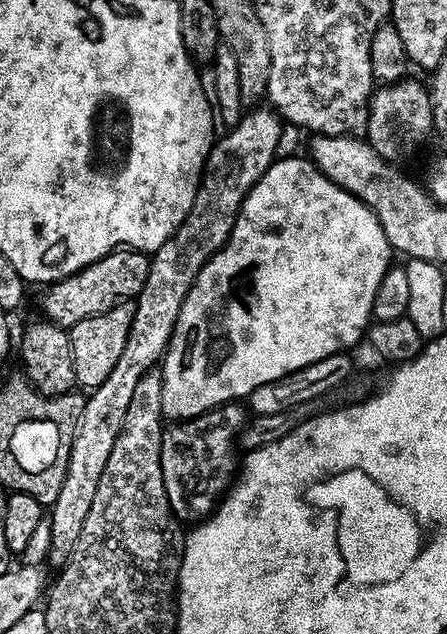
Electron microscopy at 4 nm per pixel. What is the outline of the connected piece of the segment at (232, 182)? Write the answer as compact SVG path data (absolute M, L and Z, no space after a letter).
M262 107L251 108L254 109L251 113L249 110L237 125L226 131L219 141L217 138L211 144L202 170L202 180L198 183L196 199L188 215L178 230L150 257L148 279L144 279L144 287L134 301L132 327L128 331L128 343L124 343L120 360L116 367L112 367L108 379L100 383L100 387L89 390L86 406L74 428L64 487L60 487L60 495L56 495L48 513L52 531L51 562L65 562L74 549L76 539L80 539L88 507L92 507L100 475L104 475L104 467L108 467L108 455L112 455L120 427L124 427L124 415L128 415L128 403L136 391L136 383L140 383L140 375L155 368L163 360L188 291L194 286L206 262L226 244L251 187L276 160L277 144L280 143L284 122L273 108L258 108Z

